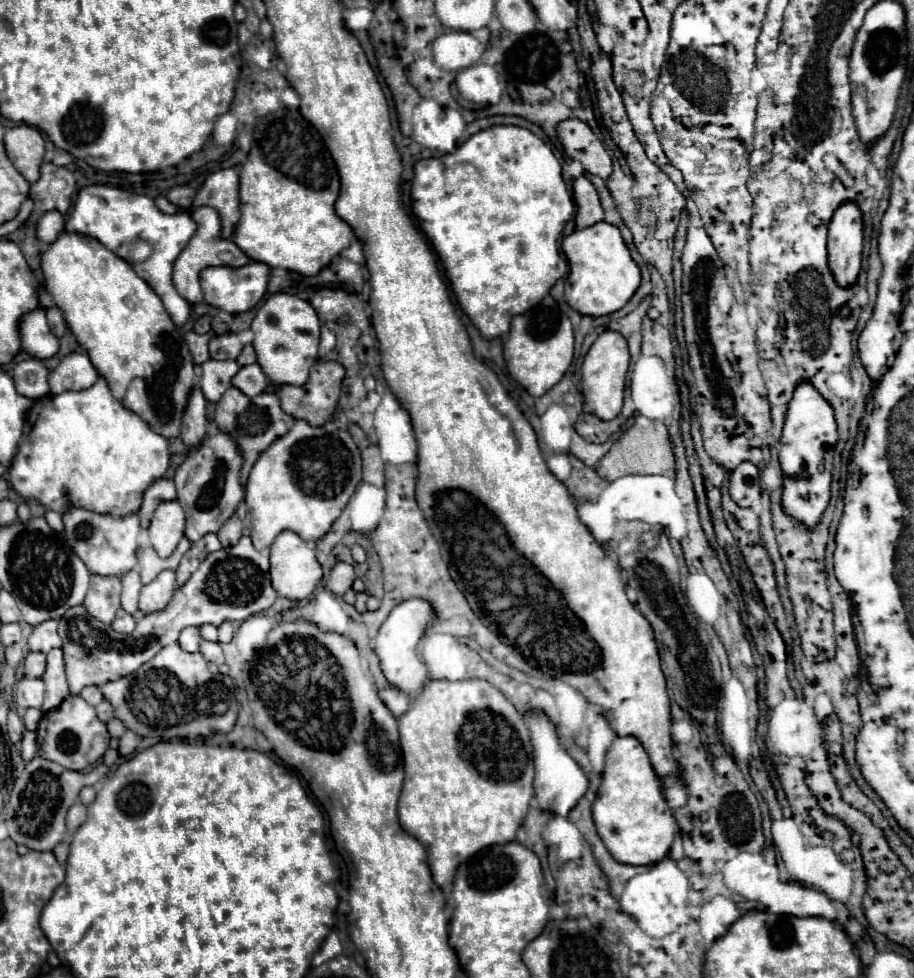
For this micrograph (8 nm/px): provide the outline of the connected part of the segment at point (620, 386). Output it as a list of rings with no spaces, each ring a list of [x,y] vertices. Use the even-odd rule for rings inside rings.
[[[603,331],[597,341],[591,345],[585,361],[581,365],[581,391],[585,397],[585,405],[591,413],[601,417],[603,421],[611,421],[621,413],[623,407],[623,391],[625,391],[625,375],[629,369],[629,349],[627,341],[621,333]]]

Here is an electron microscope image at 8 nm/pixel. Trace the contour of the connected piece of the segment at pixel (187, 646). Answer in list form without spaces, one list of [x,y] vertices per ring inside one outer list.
[[[185,627],[179,635],[179,645],[183,651],[189,651],[189,653],[195,653],[199,651],[199,643],[201,643],[201,633],[199,633],[199,627]]]

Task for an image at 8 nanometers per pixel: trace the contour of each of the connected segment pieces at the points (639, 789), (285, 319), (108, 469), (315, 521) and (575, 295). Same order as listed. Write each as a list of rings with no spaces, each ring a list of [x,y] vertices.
[[[615,737],[609,747],[603,781],[593,803],[593,821],[605,847],[621,863],[651,865],[669,853],[679,827],[661,795],[659,775],[635,737]]]
[[[289,293],[271,295],[263,307],[257,311],[251,331],[255,333],[253,349],[257,353],[257,363],[263,373],[275,385],[305,385],[309,377],[309,369],[317,363],[317,347],[319,347],[319,319],[315,309]]]
[[[99,381],[83,391],[45,395],[35,401],[27,415],[27,425],[19,441],[19,451],[9,467],[11,487],[25,499],[37,499],[45,509],[63,513],[69,505],[85,507],[95,513],[125,517],[139,511],[145,489],[169,467],[169,439],[155,433],[137,413],[123,407],[109,391],[107,381]]]
[[[295,421],[293,429],[279,437],[261,457],[255,461],[249,479],[247,479],[247,493],[245,503],[251,513],[251,541],[255,549],[267,549],[273,539],[289,529],[297,533],[303,541],[319,541],[333,525],[333,521],[345,509],[349,497],[353,495],[355,487],[361,483],[361,455],[355,441],[349,435],[349,449],[337,435],[329,435],[323,427],[311,427],[307,421]]]
[[[605,221],[591,225],[589,229],[575,229],[561,243],[569,261],[569,277],[565,281],[565,301],[581,315],[609,315],[619,311],[637,291],[641,283],[641,271],[629,255],[627,245],[615,225]]]

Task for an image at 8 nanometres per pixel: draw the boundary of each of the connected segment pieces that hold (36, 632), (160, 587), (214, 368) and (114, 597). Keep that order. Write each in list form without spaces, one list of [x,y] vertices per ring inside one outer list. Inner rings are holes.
[[[49,619],[33,629],[33,633],[29,637],[29,649],[49,653],[55,647],[61,647],[61,637],[57,633],[57,621]]]
[[[161,571],[149,585],[143,587],[141,599],[139,599],[139,609],[143,613],[153,613],[165,609],[165,605],[171,601],[173,591],[175,591],[175,571]]]
[[[209,359],[201,365],[201,391],[207,401],[217,403],[219,397],[231,387],[231,379],[239,371],[239,365],[235,361],[215,361]]]
[[[91,577],[89,591],[85,595],[85,609],[105,625],[113,623],[117,609],[121,607],[121,577]]]

